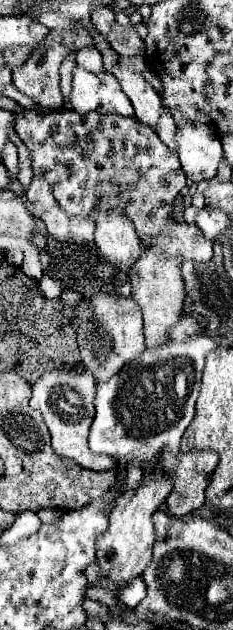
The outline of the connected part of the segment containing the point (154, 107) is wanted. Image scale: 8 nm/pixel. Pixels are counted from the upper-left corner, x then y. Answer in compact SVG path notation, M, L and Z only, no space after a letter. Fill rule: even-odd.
M117 64L117 68L113 68L113 76L119 80L123 92L129 96L133 108L135 108L135 118L147 126L151 126L153 130L157 130L159 124L159 116L161 116L161 98L157 94L157 90L153 90L145 78L141 74L137 74L131 66L125 64Z

